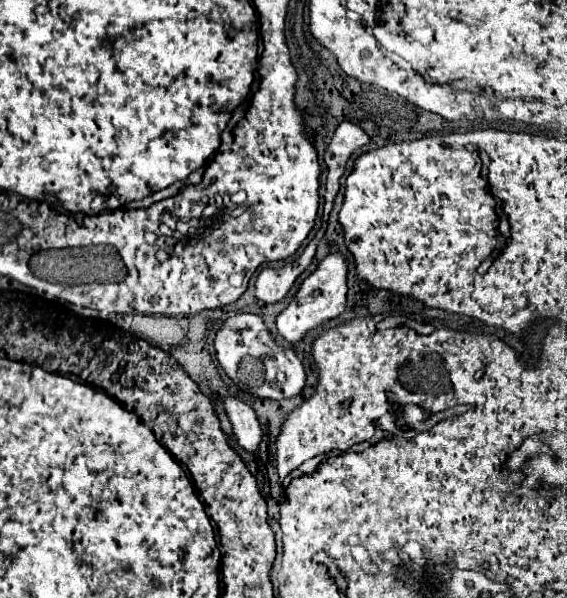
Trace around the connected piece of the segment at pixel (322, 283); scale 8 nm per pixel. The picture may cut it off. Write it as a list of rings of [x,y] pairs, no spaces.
[[[338,251],[328,253],[320,261],[316,271],[310,273],[300,283],[300,289],[290,299],[288,307],[278,315],[278,319],[276,319],[278,333],[290,343],[298,343],[304,337],[306,331],[326,323],[328,319],[338,317],[344,311],[344,307],[346,307],[346,275],[348,275],[348,259],[342,253],[338,253]]]

